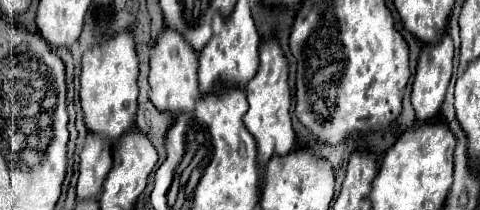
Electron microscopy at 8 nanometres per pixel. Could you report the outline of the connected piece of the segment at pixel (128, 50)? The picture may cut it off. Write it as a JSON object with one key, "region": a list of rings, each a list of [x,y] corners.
{"region":[[[116,34],[104,46],[94,46],[82,58],[80,74],[80,104],[84,122],[90,132],[116,144],[122,134],[134,128],[138,108],[138,56],[132,34]]]}

